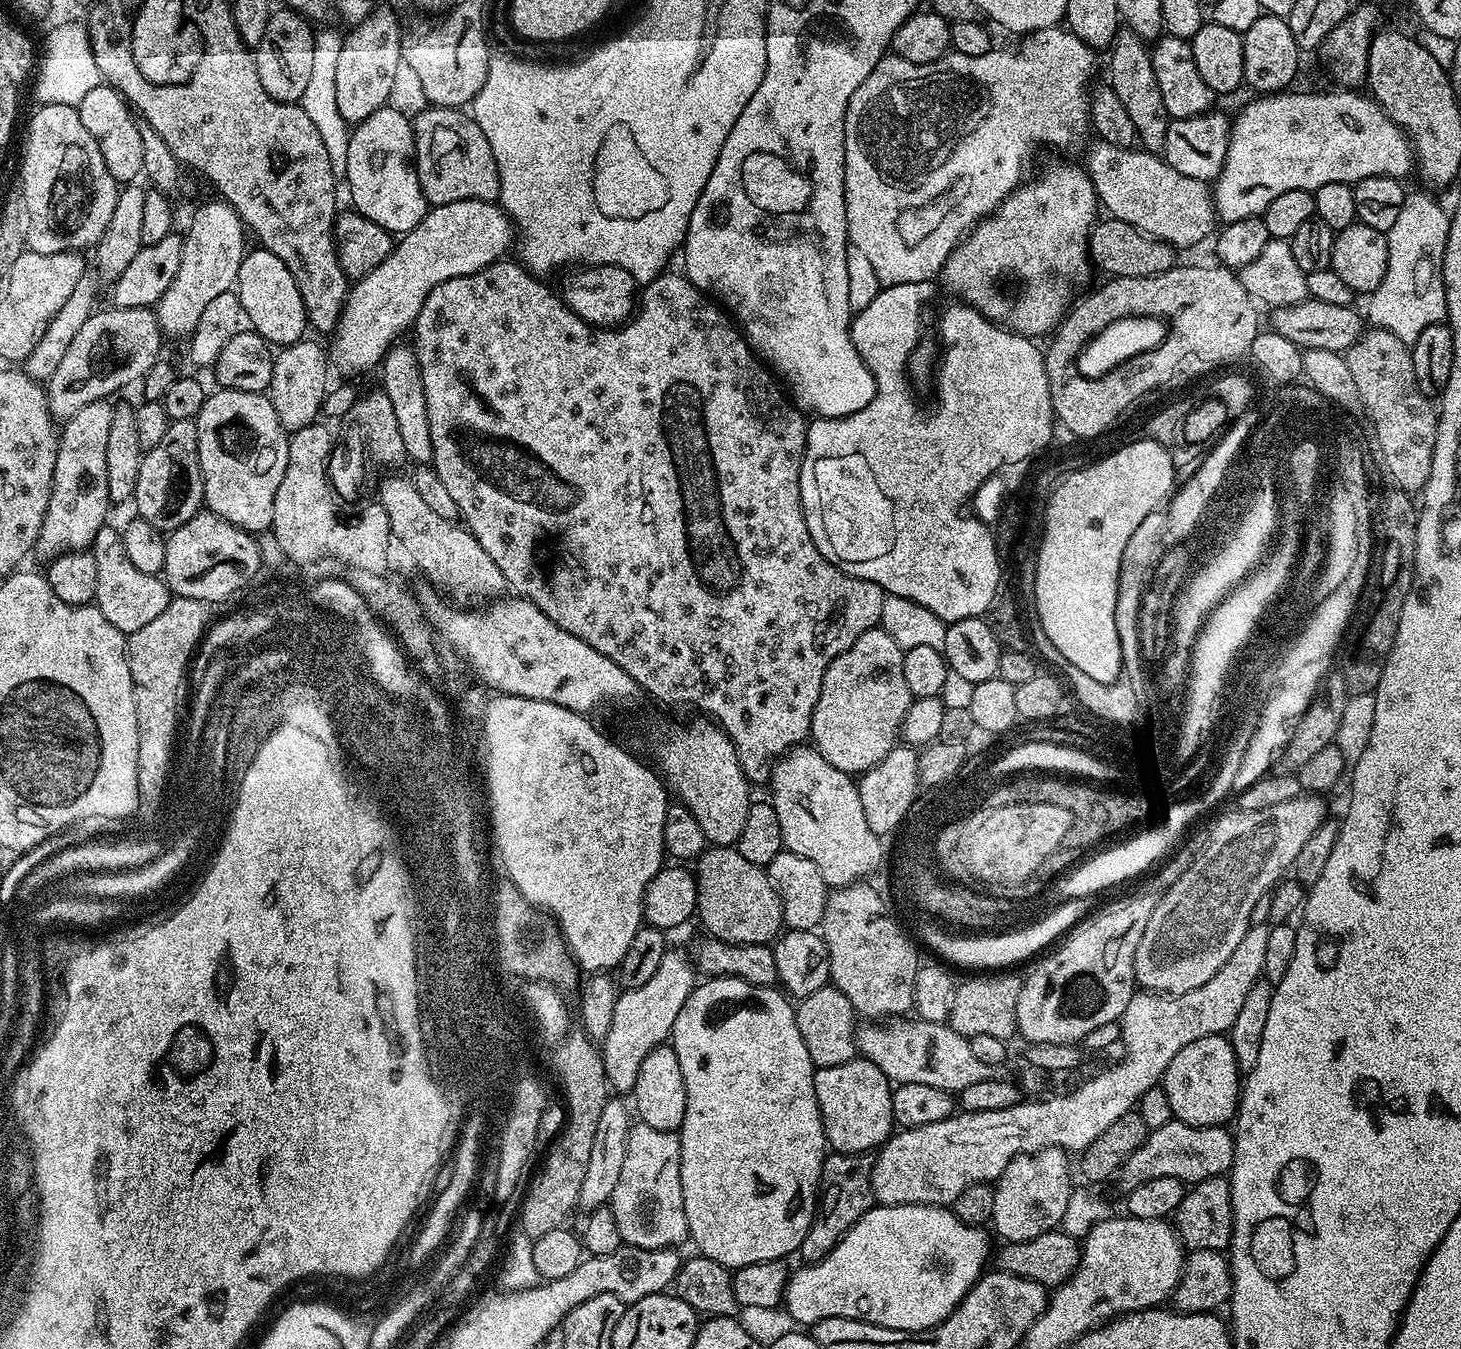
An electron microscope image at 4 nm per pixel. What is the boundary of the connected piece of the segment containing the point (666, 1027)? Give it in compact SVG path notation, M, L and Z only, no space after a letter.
M669 950L664 953L658 970L651 976L650 982L646 982L646 986L630 988L617 995L614 1016L610 1018L608 1033L602 1042L604 1069L613 1093L631 1093L642 1066L642 1058L671 1037L674 1018L678 1018L678 1010L682 1010L697 983L698 972L689 953L687 956L684 952Z

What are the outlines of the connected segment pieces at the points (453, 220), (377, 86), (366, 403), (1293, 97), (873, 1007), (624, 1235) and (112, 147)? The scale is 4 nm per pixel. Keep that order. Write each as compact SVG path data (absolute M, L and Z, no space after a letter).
M463 200L462 202L446 202L429 207L428 213L422 218L414 230L403 233L395 241L392 252L370 274L359 277L348 289L348 299L340 311L340 321L336 323L336 331L331 333L333 348L330 348L331 363L340 372L368 372L379 365L385 352L394 346L393 341L384 340L380 348L373 352L356 352L352 344L344 344L344 336L400 336L404 331L415 325L418 314L422 310L422 302L442 282L450 278L458 278L482 270L486 266L503 260L509 255L508 247L514 244L514 221L499 203L491 200Z
M380 8L377 12L369 11L360 24L351 29L352 33L344 36L342 54L338 54L337 67L337 93L338 93L338 114L349 126L361 124L366 118L379 108L385 107L396 88L396 75L402 68L402 27L396 21L396 16L388 8Z
M383 390L368 392L365 396L357 395L350 406L346 423L348 441L344 444L344 457L334 464L334 480L341 489L358 487L360 480L367 478L371 468L396 470L399 469L396 467L400 463L405 463L406 446L402 446L402 433L398 431L394 406L390 403L390 398L386 398Z
M1285 90L1275 94L1264 94L1259 98L1252 98L1248 105L1237 114L1236 120L1231 121L1232 132L1228 136L1228 149L1222 170L1217 174L1212 189L1212 203L1216 206L1216 215L1224 224L1230 222L1242 222L1242 218L1251 216L1263 217L1266 206L1278 198L1278 194L1286 194L1286 190L1306 190L1315 192L1318 186L1326 186L1326 182L1342 182L1343 184L1356 184L1362 178L1371 176L1395 176L1405 178L1412 176L1414 172L1414 149L1408 142L1407 136L1386 113L1380 109L1380 105L1372 99L1371 95L1363 94L1356 90L1335 90L1336 92L1292 92Z
M853 882L828 893L824 921L819 926L830 954L830 980L856 1007L857 1013L866 1018L900 1018L913 1011L916 1002L916 975L922 957L916 953L913 937L904 933L904 928L884 912L884 900L868 885L868 882Z
M643 1122L633 1123L626 1140L626 1162L622 1162L622 1174L618 1174L618 1186L610 1207L617 1222L618 1234L623 1243L646 1250L676 1248L689 1239L686 1222L686 1206L682 1202L682 1178L680 1177L680 1138L676 1132L663 1132Z
M103 82L87 93L78 107L82 126L90 130L95 141L106 158L106 166L116 179L117 184L123 186L131 184L144 171L142 134L136 125L137 117L127 100L111 85Z

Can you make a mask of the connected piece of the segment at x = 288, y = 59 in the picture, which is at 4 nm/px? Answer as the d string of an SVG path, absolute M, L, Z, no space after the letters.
M280 6L273 11L270 22L266 22L266 34L262 42L255 45L254 55L258 66L258 78L266 86L270 98L287 104L300 101L310 82L310 66L314 62L314 42L316 32L313 25L303 15L287 6Z

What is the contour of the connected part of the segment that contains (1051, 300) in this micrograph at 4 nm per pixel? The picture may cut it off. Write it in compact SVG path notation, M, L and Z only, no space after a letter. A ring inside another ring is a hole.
M1052 164L1049 168L1044 168L1040 172L1040 176L1025 179L1020 187L1015 188L1006 199L1001 202L989 216L985 216L963 240L957 244L956 249L952 251L944 262L942 271L942 281L953 292L953 297L959 298L963 303L976 308L987 320L993 321L1013 332L1020 333L1021 336L1029 338L1037 338L1036 336L1047 337L1064 319L1065 313L1070 308L1068 299L1072 296L1072 284L1080 284L1088 276L1088 268L1090 269L1090 257L1088 254L1088 235L1092 233L1093 224L1097 223L1096 208L1098 212L1098 201L1096 191L1092 185L1092 179L1089 178L1087 171L1083 167L1080 168L1076 164ZM1000 280L1020 280L1020 289L1017 290L1016 296L1011 296L1008 292L1000 289Z

